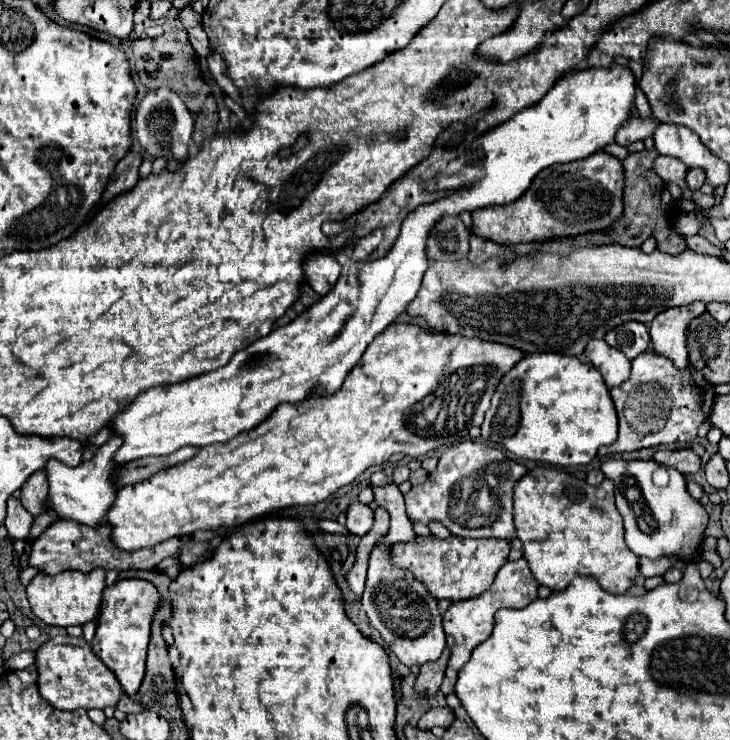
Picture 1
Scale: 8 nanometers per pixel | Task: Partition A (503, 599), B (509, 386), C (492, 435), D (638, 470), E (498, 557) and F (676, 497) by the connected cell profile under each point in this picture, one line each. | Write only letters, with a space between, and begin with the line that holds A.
A
B C
D F
E

